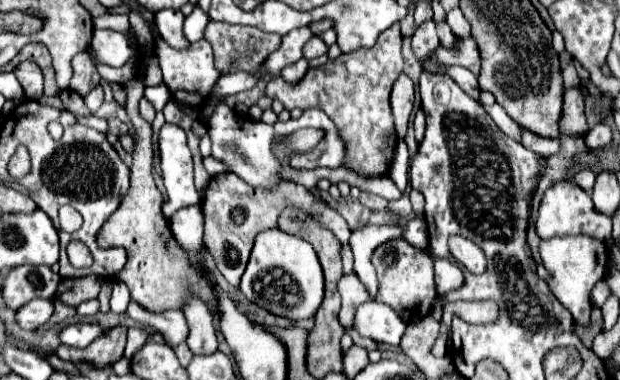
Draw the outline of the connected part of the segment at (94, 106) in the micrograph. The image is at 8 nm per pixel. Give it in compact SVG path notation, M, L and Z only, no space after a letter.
M94 87L94 89L88 93L88 109L90 109L92 113L96 113L96 111L98 111L98 107L102 105L102 101L104 101L102 87Z

